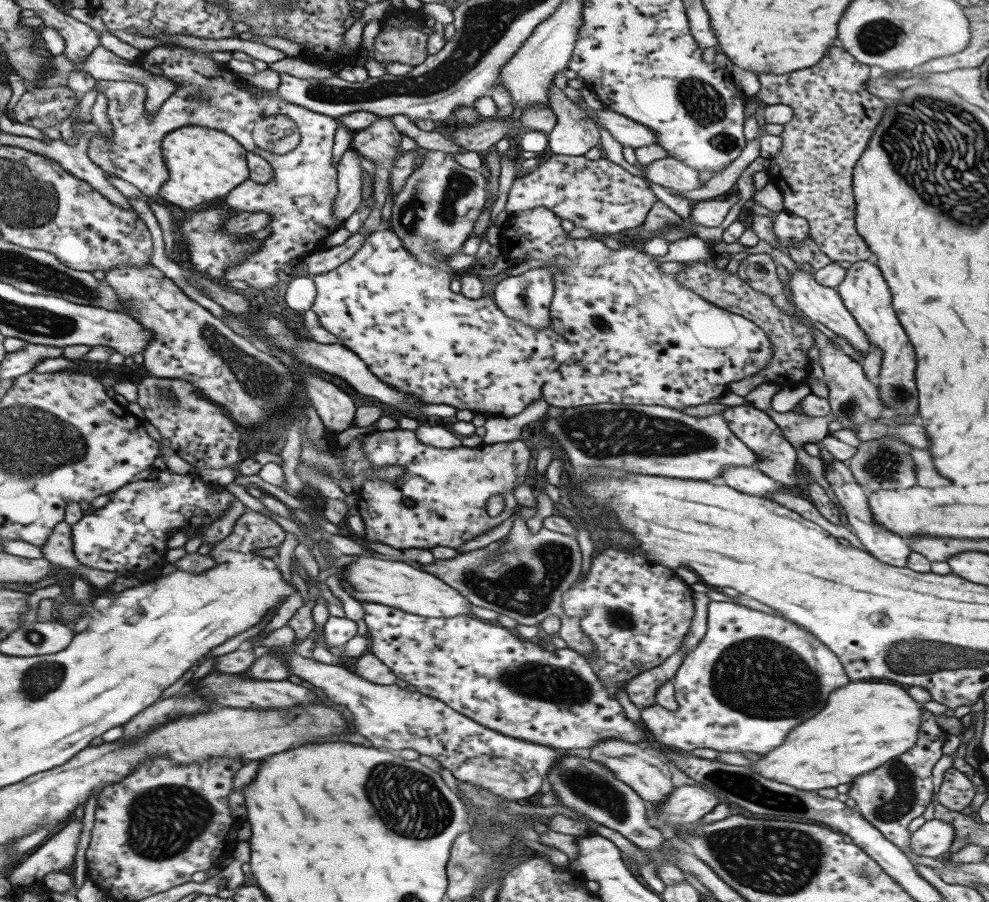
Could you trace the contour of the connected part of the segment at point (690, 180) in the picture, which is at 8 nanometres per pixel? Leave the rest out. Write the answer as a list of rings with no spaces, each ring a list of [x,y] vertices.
[[[665,157],[654,160],[643,167],[646,178],[654,184],[674,191],[693,191],[704,186],[699,179],[698,170],[682,164],[676,158]]]

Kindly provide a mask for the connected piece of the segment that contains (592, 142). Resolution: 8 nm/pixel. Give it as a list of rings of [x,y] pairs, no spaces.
[[[555,84],[548,90],[548,103],[556,115],[556,124],[548,132],[550,154],[582,156],[601,144],[600,130],[588,115]]]

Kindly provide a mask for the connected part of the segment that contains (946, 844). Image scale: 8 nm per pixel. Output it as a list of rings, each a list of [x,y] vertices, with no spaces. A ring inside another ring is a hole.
[[[936,818],[928,820],[910,837],[910,852],[930,858],[945,857],[954,842],[954,826]]]

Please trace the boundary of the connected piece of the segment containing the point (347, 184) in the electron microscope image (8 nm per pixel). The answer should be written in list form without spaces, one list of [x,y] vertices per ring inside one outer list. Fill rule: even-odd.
[[[349,147],[337,166],[338,193],[334,198],[332,212],[341,226],[350,218],[361,204],[364,176],[362,176],[362,158]]]

